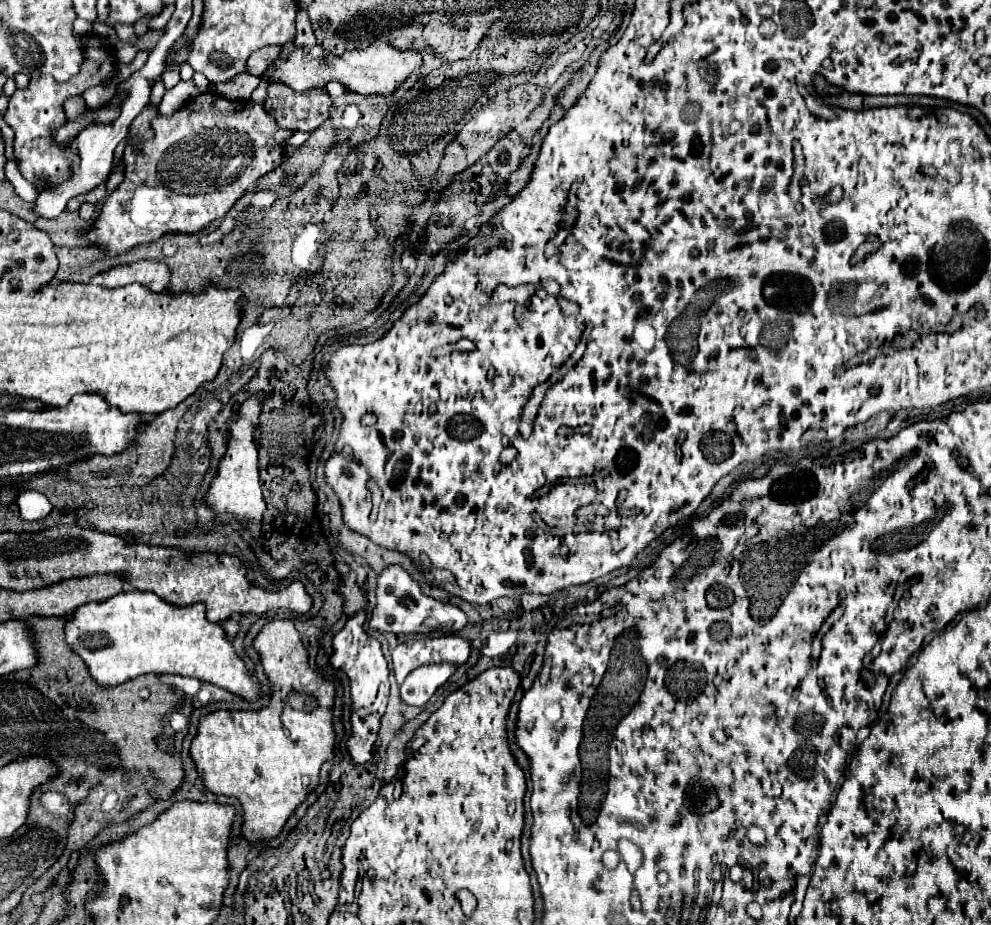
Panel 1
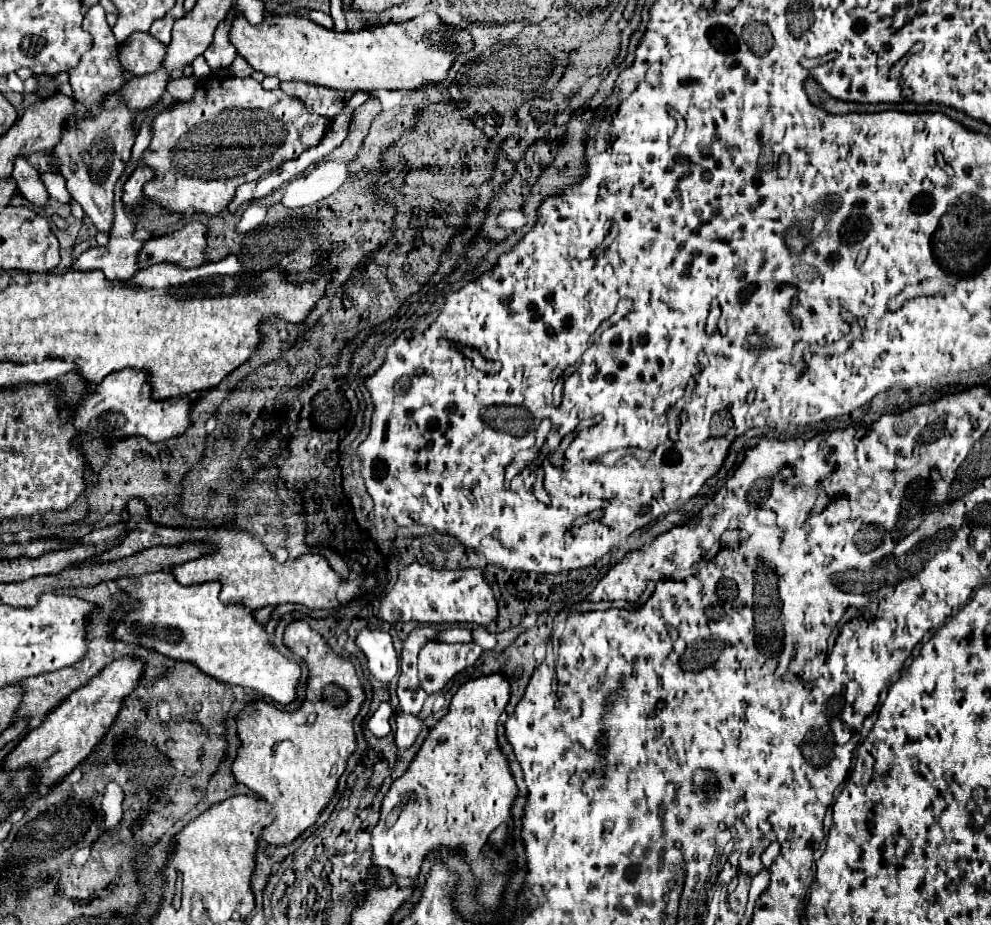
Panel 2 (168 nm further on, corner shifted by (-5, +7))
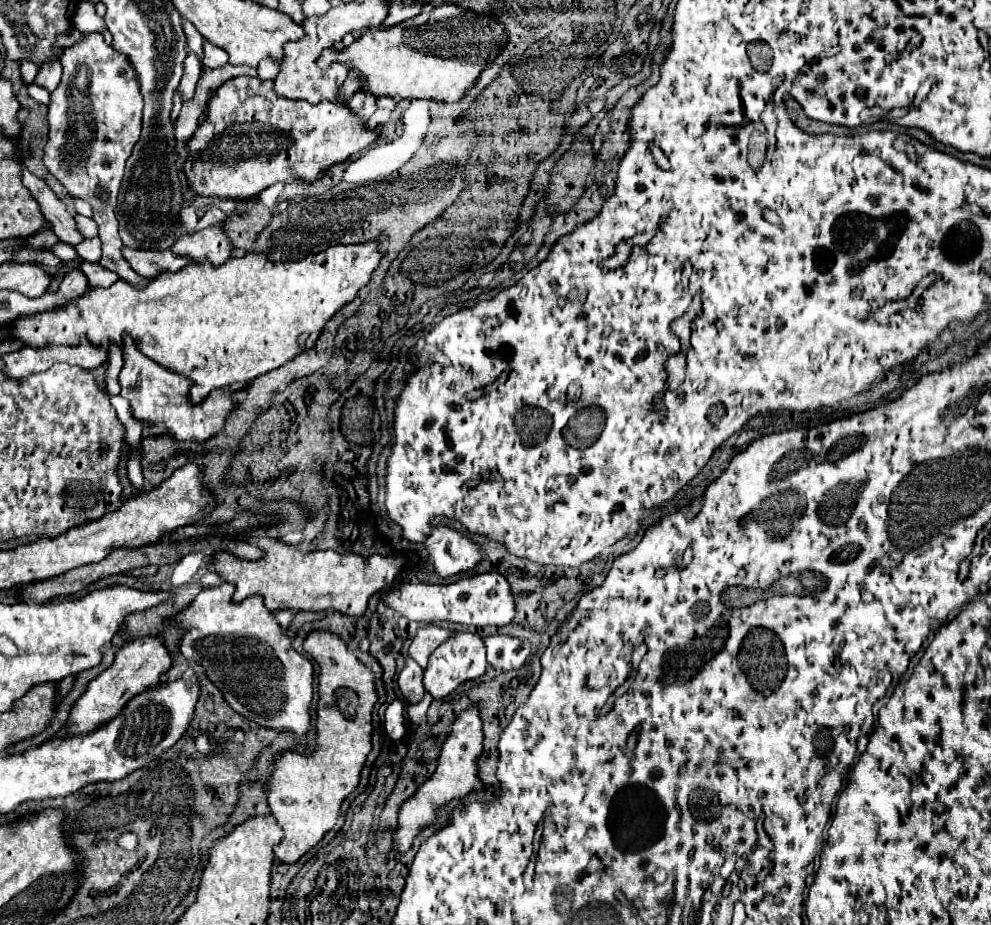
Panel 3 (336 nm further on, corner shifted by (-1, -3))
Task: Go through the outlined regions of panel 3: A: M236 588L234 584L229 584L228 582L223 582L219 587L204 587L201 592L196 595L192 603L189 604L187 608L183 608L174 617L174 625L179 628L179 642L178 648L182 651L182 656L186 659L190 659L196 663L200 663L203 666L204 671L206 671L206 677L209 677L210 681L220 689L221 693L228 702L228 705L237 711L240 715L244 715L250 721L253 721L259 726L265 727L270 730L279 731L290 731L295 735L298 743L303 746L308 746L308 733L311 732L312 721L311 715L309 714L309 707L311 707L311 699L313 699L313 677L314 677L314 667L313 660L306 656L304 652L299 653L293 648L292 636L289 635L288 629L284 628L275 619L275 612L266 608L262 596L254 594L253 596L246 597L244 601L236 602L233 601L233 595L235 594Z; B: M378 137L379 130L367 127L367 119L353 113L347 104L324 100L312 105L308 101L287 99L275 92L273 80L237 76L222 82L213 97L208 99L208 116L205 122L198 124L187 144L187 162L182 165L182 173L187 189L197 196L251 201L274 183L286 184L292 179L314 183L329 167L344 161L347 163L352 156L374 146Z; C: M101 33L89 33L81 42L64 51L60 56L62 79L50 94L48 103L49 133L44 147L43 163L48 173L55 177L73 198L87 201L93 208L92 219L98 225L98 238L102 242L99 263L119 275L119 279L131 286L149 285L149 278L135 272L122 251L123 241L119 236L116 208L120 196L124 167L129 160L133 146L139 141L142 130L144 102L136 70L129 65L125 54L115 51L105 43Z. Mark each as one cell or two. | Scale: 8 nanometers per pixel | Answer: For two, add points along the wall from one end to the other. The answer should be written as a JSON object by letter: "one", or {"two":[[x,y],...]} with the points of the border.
{"A":"one","B":"one","C":"one"}

